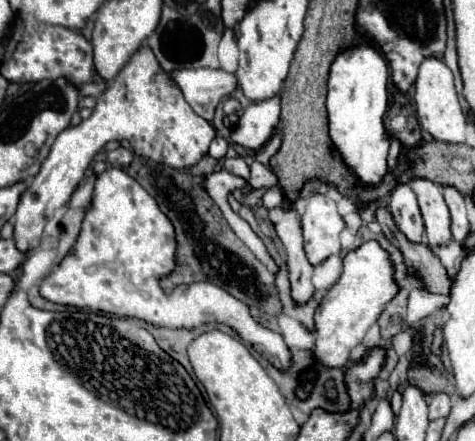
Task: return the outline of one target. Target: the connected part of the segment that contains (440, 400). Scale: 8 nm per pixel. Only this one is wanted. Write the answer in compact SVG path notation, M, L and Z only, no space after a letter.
M437 393L429 403L429 421L437 419L437 417L447 417L449 411L451 411L451 399L447 395Z

